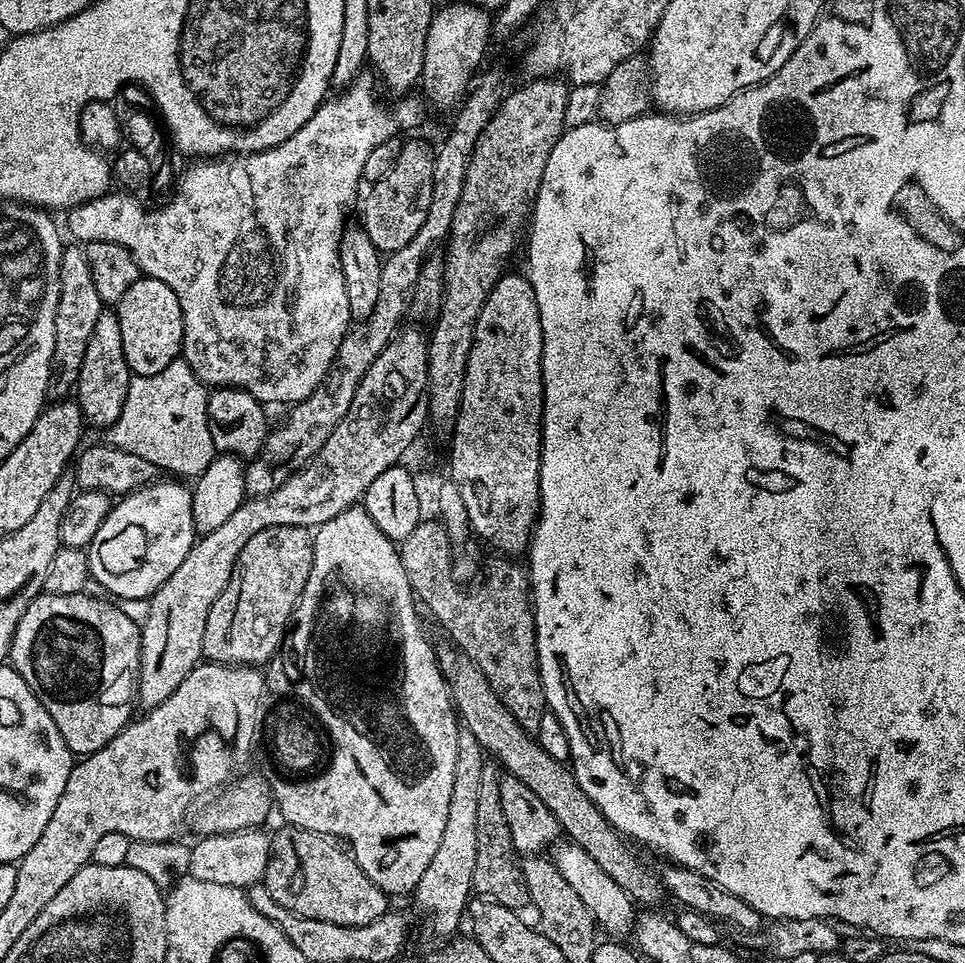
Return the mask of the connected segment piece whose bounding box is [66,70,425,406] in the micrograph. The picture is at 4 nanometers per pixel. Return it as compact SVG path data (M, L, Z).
M365 70L365 71L363 71L363 72L361 72L361 73L360 73L360 75L359 75L359 76L357 76L357 77L356 77L356 79L355 79L355 80L353 80L353 81L352 81L352 83L351 83L351 84L349 84L349 85L348 85L348 87L347 87L347 88L345 88L345 89L343 89L343 91L341 91L341 92L340 92L340 93L339 93L339 94L336 94L336 97L334 97L334 96L335 96L335 95L333 95L333 96L332 96L332 97L331 97L331 98L328 98L328 99L325 99L325 101L324 101L324 103L323 103L323 104L321 104L321 106L320 106L320 108L319 108L319 110L317 110L317 111L316 111L316 113L315 113L315 114L314 114L314 118L310 118L310 122L306 122L306 126L302 126L302 130L298 130L298 134L290 134L290 138L286 138L286 142L282 142L282 143L281 143L281 144L279 144L279 145L278 145L278 146L274 146L274 147L273 147L273 148L271 148L271 149L270 149L270 150L262 150L262 151L261 151L261 152L249 152L249 153L247 153L247 154L225 154L225 155L223 155L223 156L221 156L221 157L219 157L219 158L204 158L204 159L201 159L201 160L200 160L200 161L199 161L199 162L196 162L196 163L193 163L193 164L196 164L196 165L194 165L194 166L193 166L193 168L192 168L192 169L190 169L190 170L189 170L189 172L188 172L188 173L186 173L186 174L185 174L185 176L184 176L184 177L182 177L182 178L181 178L181 180L180 180L180 177L179 177L179 180L178 180L178 183L177 183L177 184L176 184L176 185L175 185L175 188L174 188L174 191L173 191L173 192L172 192L172 193L171 193L171 196L170 196L170 199L169 199L169 200L168 200L168 201L167 201L167 202L164 202L164 203L168 203L168 202L169 202L169 204L164 204L164 203L161 203L161 204L160 204L160 205L159 205L159 206L156 206L156 207L160 207L160 206L161 206L161 208L156 208L156 209L154 209L154 210L153 210L153 212L147 212L147 210L146 210L146 209L144 209L144 208L140 208L140 204L139 204L139 202L138 202L138 201L136 201L136 200L135 200L135 198L134 198L134 197L132 197L132 196L135 196L135 195L132 195L132 194L124 194L124 195L128 195L128 196L112 196L112 195L113 195L113 194L105 194L105 195L103 195L103 196L99 196L99 197L98 197L98 198L94 198L94 199L93 199L93 200L91 200L91 201L90 201L90 202L86 202L86 203L85 203L85 204L79 204L79 206L77 206L77 207L76 207L76 208L70 208L70 209L67 209L67 212L66 212L66 216L68 216L68 232L69 232L69 234L70 234L70 235L72 235L72 237L71 237L71 239L72 239L72 240L73 240L73 241L76 241L76 242L83 242L83 243L84 243L84 244L89 244L89 243L90 243L90 242L114 242L114 243L115 243L115 244L117 244L117 245L118 245L118 246L126 246L126 250L130 250L130 254L131 254L131 255L132 255L132 257L133 257L133 258L134 258L134 262L138 262L138 266L139 266L139 267L140 267L140 270L141 270L141 273L143 273L143 275L146 275L146 276L149 276L149 277L150 277L150 278L158 278L158 282L166 282L166 286L170 286L170 290L174 290L174 294L178 294L178 306L182 306L182 318L183 318L183 319L184 319L184 347L183 347L183 349L182 349L182 358L183 358L183 360L185 360L185 362L187 362L187 364L188 364L188 365L189 365L189 366L190 366L190 370L194 370L194 374L195 374L195 375L196 375L196 376L197 376L197 378L198 378L198 379L199 379L199 380L201 380L201 382L202 382L202 383L203 383L203 384L205 384L205 385L206 385L206 386L211 386L211 387L212 387L212 388L241 388L241 389L242 389L242 390L246 390L246 391L247 391L247 392L249 392L249 394L251 394L251 396L253 396L253 397L254 397L254 399L255 399L255 400L259 400L259 401L260 401L260 403L261 403L261 404L263 404L263 405L265 405L265 406L271 406L271 404L284 404L284 405L283 405L283 406L291 406L291 405L294 405L294 404L297 404L297 403L298 403L298 402L302 402L302 401L303 401L303 400L305 400L305 399L306 399L306 398L310 398L310 394L311 394L311 393L312 393L312 392L313 392L313 391L314 391L314 389L315 389L315 388L317 388L317 386L319 386L319 385L320 385L320 383L322 383L322 382L323 382L323 381L324 381L324 378L325 378L325 376L327 376L327 375L328 375L328 372L329 372L329 370L331 370L331 369L332 369L332 366L333 366L333 364L335 364L335 363L336 363L336 355L337 355L337 354L338 354L338 346L342 346L342 342L343 342L343 341L344 341L344 336L345 336L345 335L346 335L346 333L347 333L347 332L348 332L348 330L349 330L349 327L350 327L350 325L351 325L351 324L352 324L352 323L353 323L353 318L352 318L352 315L351 315L351 314L350 314L350 302L346 302L346 282L345 282L345 281L344 281L344 279L343 279L343 278L342 278L342 262L341 262L341 261L340 261L340 239L342 239L342 237L343 237L343 236L344 236L344 233L345 233L345 231L346 231L346 225L347 225L347 224L348 224L348 223L349 223L349 221L348 221L348 222L347 222L347 220L348 220L348 207L350 207L350 206L351 206L351 204L352 204L352 203L354 203L354 202L355 202L355 200L356 200L356 203L357 203L357 200L358 200L358 193L359 193L359 192L360 192L360 191L361 191L361 188L360 188L360 184L361 184L361 185L362 185L362 181L363 181L363 180L364 180L364 167L365 167L365 166L366 166L366 157L367 157L367 156L369 156L369 155L370 155L370 154L371 154L371 153L372 153L372 152L373 152L373 151L374 151L374 146L379 146L379 145L380 145L380 144L381 144L381 143L382 143L382 142L386 142L386 141L387 141L387 140L389 140L389 139L390 139L390 138L391 138L391 137L392 137L392 136L394 136L394 135L397 135L397 133L399 133L399 132L400 132L400 131L401 131L401 130L400 130L400 129L399 129L399 128L412 128L412 127L414 127L414 126L415 126L415 124L416 124L416 123L418 123L418 122L419 122L419 120L420 120L420 119L422 119L422 118L423 118L423 116L424 116L424 108L425 108L425 105L424 105L424 104L423 104L423 103L421 103L421 104L422 104L422 105L420 105L420 104L419 104L419 102L418 102L418 101L416 101L416 100L415 100L415 98L414 98L414 97L415 97L415 95L412 95L412 94L408 94L408 95L405 95L405 96L404 96L404 97L403 97L403 98L400 98L400 99L397 99L397 100L396 100L396 101L395 101L395 103L396 103L396 105L394 105L394 106L393 106L393 108L387 108L387 106L386 106L386 105L384 105L384 104L383 104L383 102L382 102L382 101L380 101L380 100L379 100L379 98L378 98L378 97L376 97L376 88L377 88L377 92L378 92L378 84L377 84L377 81L376 81L376 80L375 80L375 79L374 79L374 76L373 76L373 73L372 73L372 72L371 72L371 71L368 71L368 70Z

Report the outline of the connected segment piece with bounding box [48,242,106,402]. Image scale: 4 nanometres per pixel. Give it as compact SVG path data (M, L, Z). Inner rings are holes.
M76 242L69 243L60 263L60 297L54 318L54 358L48 379L48 396L53 401L65 399L75 389L82 374L82 358L86 358L86 342L90 342L90 334L94 334L94 322L98 322L98 314L105 308L104 301L98 298L98 290L94 290L90 262L86 262L83 247Z

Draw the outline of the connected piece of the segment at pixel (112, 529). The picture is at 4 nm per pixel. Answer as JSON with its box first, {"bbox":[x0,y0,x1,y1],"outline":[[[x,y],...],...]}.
{"bbox":[86,478,197,599],"outline":[[[172,478],[157,479],[147,484],[145,488],[138,489],[137,492],[130,492],[126,496],[119,497],[109,507],[106,522],[98,526],[98,534],[94,534],[94,538],[86,549],[89,577],[112,592],[113,594],[110,594],[117,599],[147,599],[170,578],[170,574],[174,574],[174,570],[178,570],[178,565],[186,559],[186,554],[190,554],[197,539],[191,487],[187,483],[177,482]]]}

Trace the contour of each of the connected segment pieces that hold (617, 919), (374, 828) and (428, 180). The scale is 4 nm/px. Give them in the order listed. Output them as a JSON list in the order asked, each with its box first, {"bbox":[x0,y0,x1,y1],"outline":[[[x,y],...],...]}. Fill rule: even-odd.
[{"bbox":[550,838,638,938],"outline":[[[567,838],[557,839],[556,843],[551,845],[550,859],[558,874],[562,874],[562,878],[566,878],[566,883],[576,891],[578,898],[586,902],[597,925],[612,935],[609,937],[624,938],[620,936],[627,937],[631,933],[638,915],[637,905],[626,894],[626,890],[622,890],[622,886],[618,886],[618,882],[614,882],[614,878],[610,878],[610,874],[606,874],[606,870],[602,870],[602,866],[598,866],[598,862],[590,858],[590,854],[586,854],[586,850],[582,850],[582,846],[572,843]]]},{"bbox":[272,506,462,893],"outline":[[[362,506],[342,510],[330,522],[321,524],[315,529],[312,537],[312,565],[310,578],[306,578],[306,586],[292,611],[291,627],[289,627],[282,651],[279,653],[280,668],[284,671],[284,680],[292,687],[297,701],[310,709],[320,723],[330,741],[330,759],[326,767],[319,774],[309,775],[307,778],[284,778],[288,780],[272,780],[272,799],[275,811],[285,825],[294,828],[305,828],[311,832],[333,834],[337,832],[339,839],[350,849],[350,855],[358,862],[358,866],[370,878],[370,882],[378,885],[382,891],[411,893],[415,889],[418,878],[426,866],[430,866],[430,858],[434,858],[434,850],[438,850],[438,842],[442,839],[442,830],[446,827],[446,813],[450,806],[450,789],[454,787],[454,762],[458,758],[458,734],[462,731],[458,723],[455,708],[452,707],[452,695],[448,693],[448,684],[436,661],[436,649],[424,638],[420,629],[420,616],[416,613],[418,601],[410,586],[410,578],[406,574],[406,566],[402,566],[400,549],[378,526],[374,526],[374,518],[366,514]]]},{"bbox":[359,139,436,254],"outline":[[[405,139],[400,146],[398,162],[394,162],[390,174],[371,185],[368,193],[363,193],[364,209],[360,212],[359,223],[366,230],[370,242],[374,242],[377,252],[391,254],[402,250],[402,246],[406,246],[406,242],[412,241],[414,234],[422,230],[426,210],[430,210],[430,194],[434,194],[435,161],[436,148],[433,145],[424,140]]]}]

